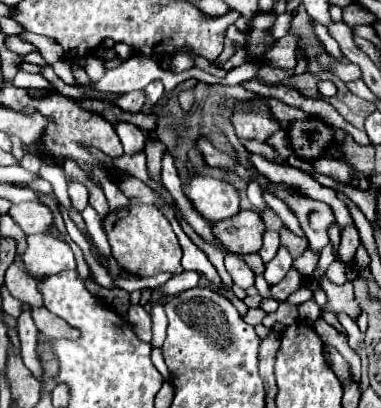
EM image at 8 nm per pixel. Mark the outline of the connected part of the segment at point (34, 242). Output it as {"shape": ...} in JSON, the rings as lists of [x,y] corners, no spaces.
{"shape":[[[39,234],[27,238],[27,250],[21,256],[23,268],[35,280],[43,278],[45,274],[57,274],[61,270],[75,268],[75,256],[69,244],[61,238]]]}

